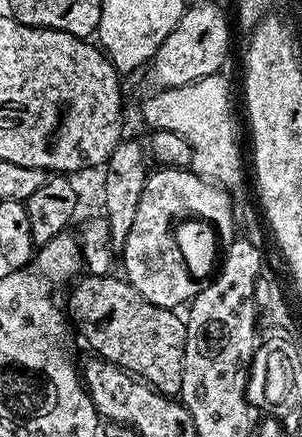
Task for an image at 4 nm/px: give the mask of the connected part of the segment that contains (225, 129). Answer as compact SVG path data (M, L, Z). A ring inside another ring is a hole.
M225 75L198 80L183 88L164 88L150 94L142 104L142 116L154 130L172 130L188 142L192 150L190 168L223 189L235 190L242 184L242 148L238 145L238 128L234 125L234 108L230 105L230 88Z

